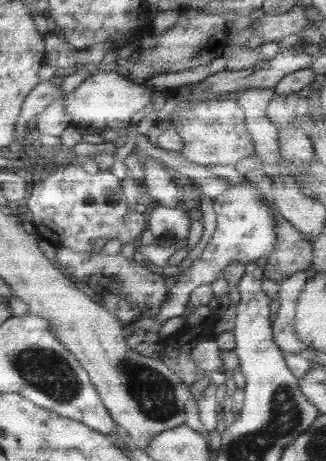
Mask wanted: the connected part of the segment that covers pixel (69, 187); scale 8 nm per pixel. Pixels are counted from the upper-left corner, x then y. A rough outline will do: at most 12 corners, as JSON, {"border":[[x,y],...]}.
{"border":[[62,166],[25,202],[38,235],[85,256],[140,244],[146,215],[122,179]]}

